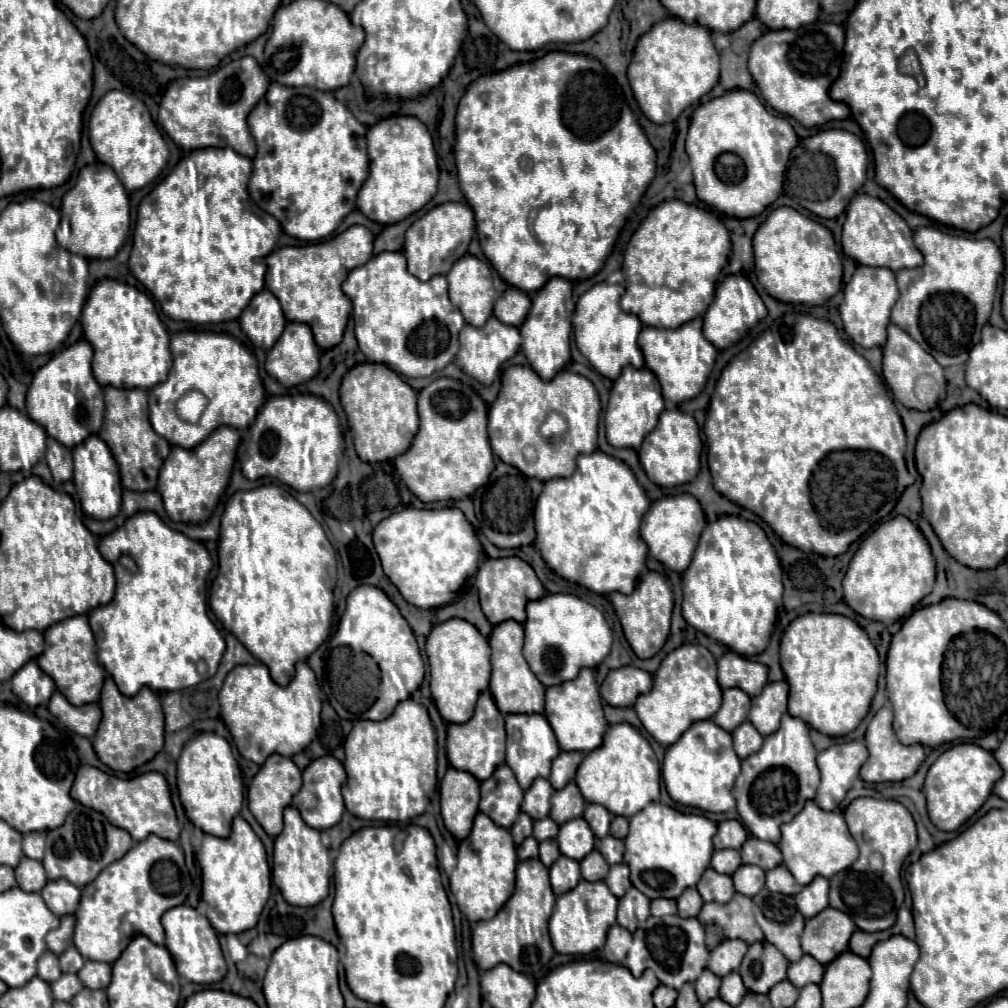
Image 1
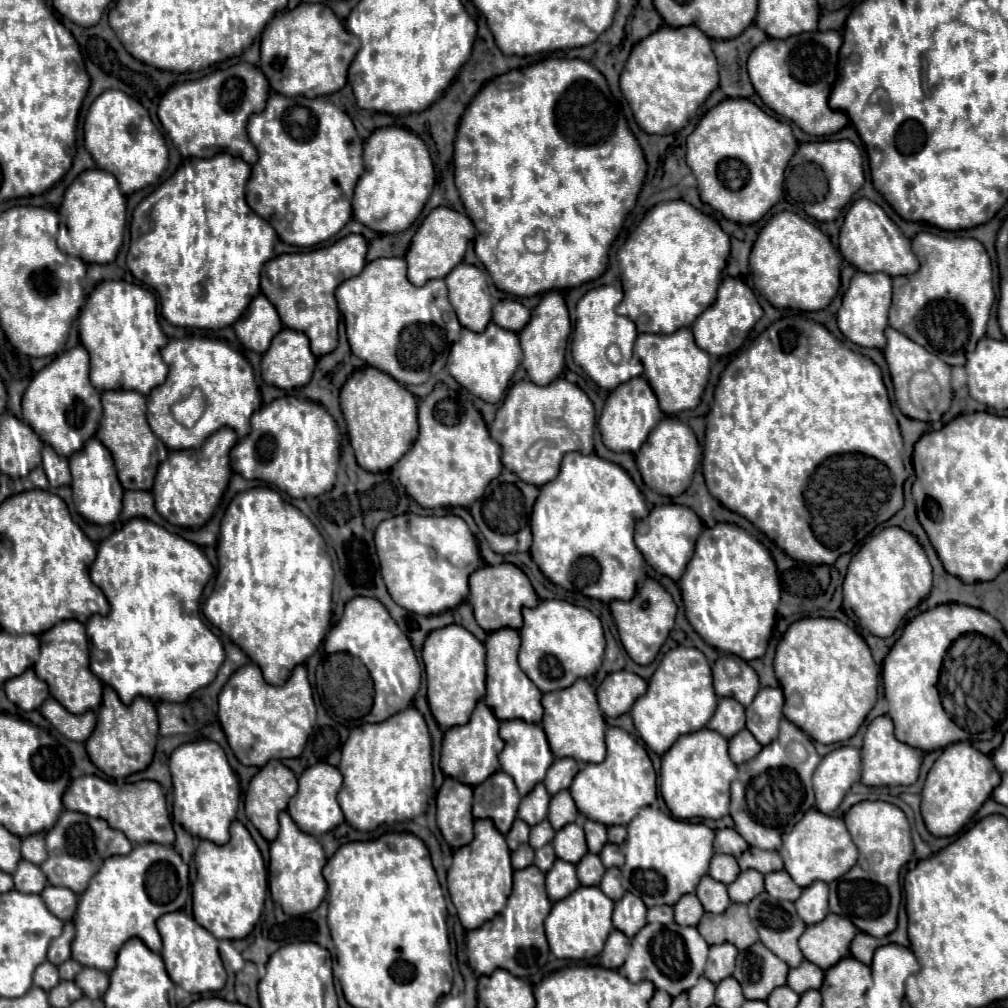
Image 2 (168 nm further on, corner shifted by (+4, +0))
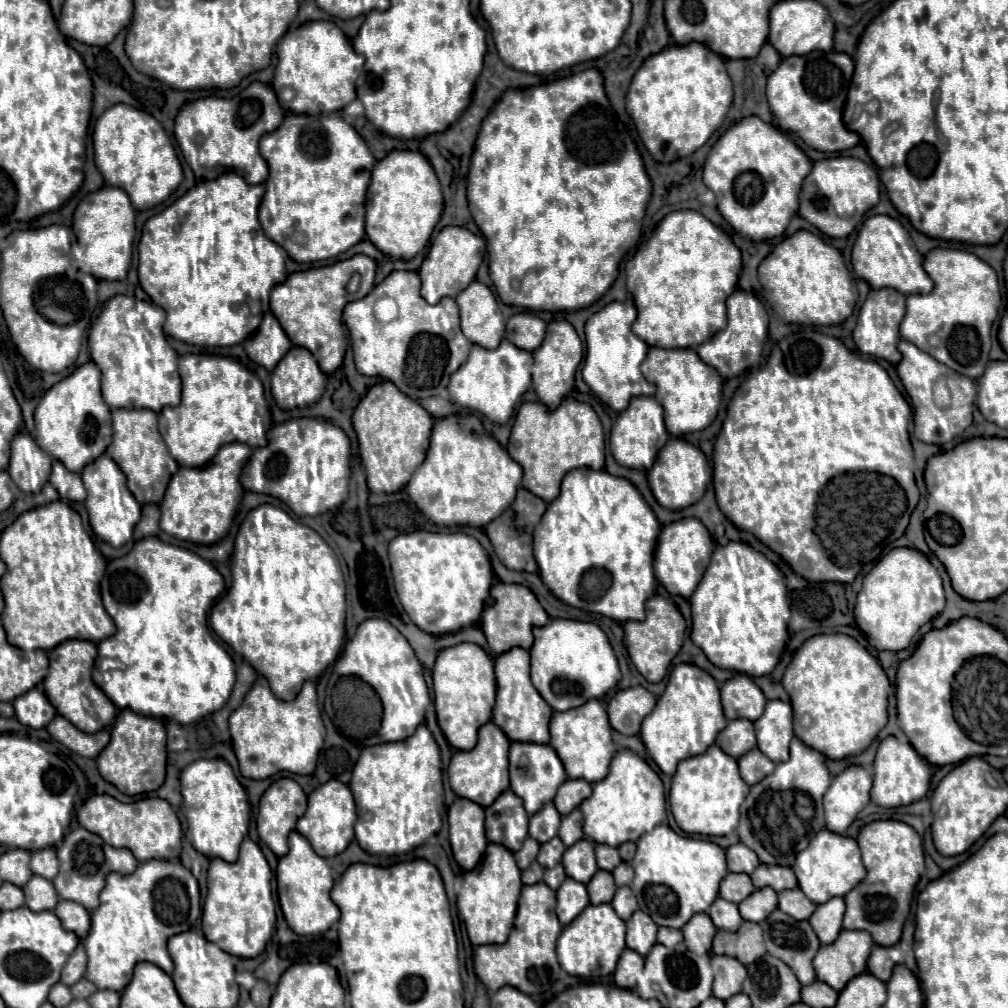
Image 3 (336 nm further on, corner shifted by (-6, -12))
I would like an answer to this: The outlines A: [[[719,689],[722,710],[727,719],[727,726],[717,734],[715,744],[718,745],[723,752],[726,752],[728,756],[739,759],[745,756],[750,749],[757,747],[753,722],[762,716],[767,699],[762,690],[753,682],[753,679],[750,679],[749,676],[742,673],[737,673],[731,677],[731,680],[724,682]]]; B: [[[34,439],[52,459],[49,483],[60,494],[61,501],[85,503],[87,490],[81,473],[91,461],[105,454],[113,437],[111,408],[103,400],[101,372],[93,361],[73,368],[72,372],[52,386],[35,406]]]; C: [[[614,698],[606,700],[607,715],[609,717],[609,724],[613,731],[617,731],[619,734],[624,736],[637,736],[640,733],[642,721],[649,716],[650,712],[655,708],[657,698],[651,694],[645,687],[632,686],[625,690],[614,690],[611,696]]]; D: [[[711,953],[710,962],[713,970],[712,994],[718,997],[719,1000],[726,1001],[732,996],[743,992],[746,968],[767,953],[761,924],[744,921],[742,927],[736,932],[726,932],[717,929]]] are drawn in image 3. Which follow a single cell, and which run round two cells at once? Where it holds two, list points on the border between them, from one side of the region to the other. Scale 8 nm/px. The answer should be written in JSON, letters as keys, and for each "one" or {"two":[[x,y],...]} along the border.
{"A":{"two":[[727,721],[735,717],[743,717],[749,719],[752,723]]},"B":{"two":[[53,459],[58,459],[71,471],[80,473]]},"C":"one","D":{"two":[[712,954],[733,956],[746,967]]}}

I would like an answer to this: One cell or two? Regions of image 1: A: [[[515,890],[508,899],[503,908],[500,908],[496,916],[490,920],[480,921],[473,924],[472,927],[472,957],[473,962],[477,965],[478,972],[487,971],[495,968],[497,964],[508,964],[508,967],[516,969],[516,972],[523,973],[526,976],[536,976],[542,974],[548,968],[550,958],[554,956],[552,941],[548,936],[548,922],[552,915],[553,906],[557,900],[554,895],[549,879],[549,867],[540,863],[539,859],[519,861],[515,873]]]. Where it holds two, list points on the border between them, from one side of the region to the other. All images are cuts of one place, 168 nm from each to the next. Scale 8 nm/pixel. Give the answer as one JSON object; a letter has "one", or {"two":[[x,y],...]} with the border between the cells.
{"A":"one"}

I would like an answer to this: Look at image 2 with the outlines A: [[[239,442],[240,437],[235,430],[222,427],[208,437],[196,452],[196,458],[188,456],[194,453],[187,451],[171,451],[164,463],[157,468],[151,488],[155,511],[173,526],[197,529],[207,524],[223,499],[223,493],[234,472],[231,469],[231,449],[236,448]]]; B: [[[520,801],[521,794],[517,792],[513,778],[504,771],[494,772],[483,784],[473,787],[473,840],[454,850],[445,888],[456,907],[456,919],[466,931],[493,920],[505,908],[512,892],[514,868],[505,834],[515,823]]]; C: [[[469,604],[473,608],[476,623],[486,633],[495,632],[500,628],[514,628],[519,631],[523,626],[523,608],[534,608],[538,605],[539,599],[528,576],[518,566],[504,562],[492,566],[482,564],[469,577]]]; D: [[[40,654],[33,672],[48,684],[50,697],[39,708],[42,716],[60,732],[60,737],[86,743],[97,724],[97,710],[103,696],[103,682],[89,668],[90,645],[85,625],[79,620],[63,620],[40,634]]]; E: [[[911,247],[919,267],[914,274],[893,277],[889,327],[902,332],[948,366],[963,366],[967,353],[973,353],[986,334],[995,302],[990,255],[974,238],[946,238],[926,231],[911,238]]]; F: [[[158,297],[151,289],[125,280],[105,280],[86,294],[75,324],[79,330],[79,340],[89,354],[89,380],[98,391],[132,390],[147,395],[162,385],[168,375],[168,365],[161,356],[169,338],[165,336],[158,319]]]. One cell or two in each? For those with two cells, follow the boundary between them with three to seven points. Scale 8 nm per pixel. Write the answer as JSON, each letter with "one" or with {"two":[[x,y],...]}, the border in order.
{"A":"one","B":{"two":[[475,819],[488,818],[504,835]]},"C":"one","D":{"two":[[50,696],[58,700],[73,713],[79,713],[87,709],[95,712]]},"E":"one","F":"one"}

